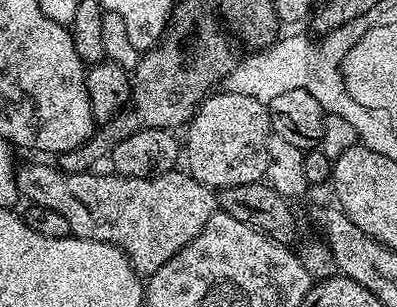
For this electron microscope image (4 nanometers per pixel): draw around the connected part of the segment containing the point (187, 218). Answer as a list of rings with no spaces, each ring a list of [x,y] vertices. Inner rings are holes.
[[[48,165],[19,166],[16,169],[16,190],[21,198],[29,197],[27,200],[31,204],[50,207],[50,211],[58,211],[58,215],[63,215],[66,223],[70,223],[71,236],[119,247],[144,279],[152,277],[154,271],[166,263],[166,259],[174,259],[174,255],[178,255],[178,251],[182,251],[182,247],[186,247],[186,243],[190,243],[190,239],[194,239],[218,211],[217,194],[207,185],[198,183],[198,179],[194,179],[187,171],[142,178],[119,176],[112,171],[96,172],[65,173],[56,167],[51,169]]]

